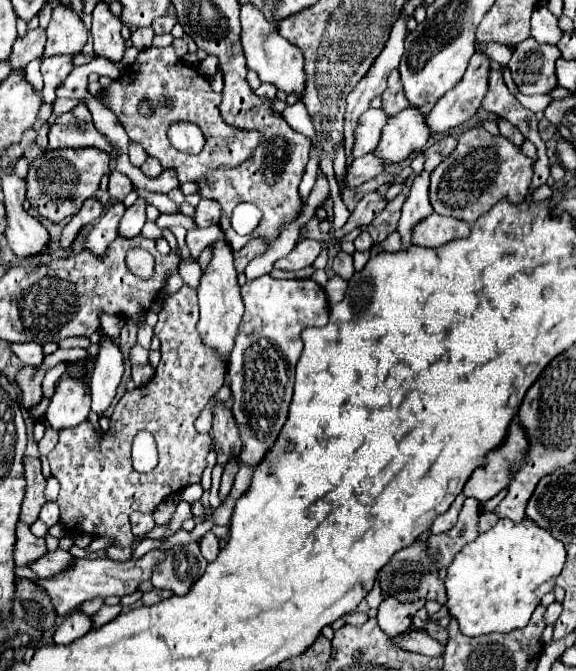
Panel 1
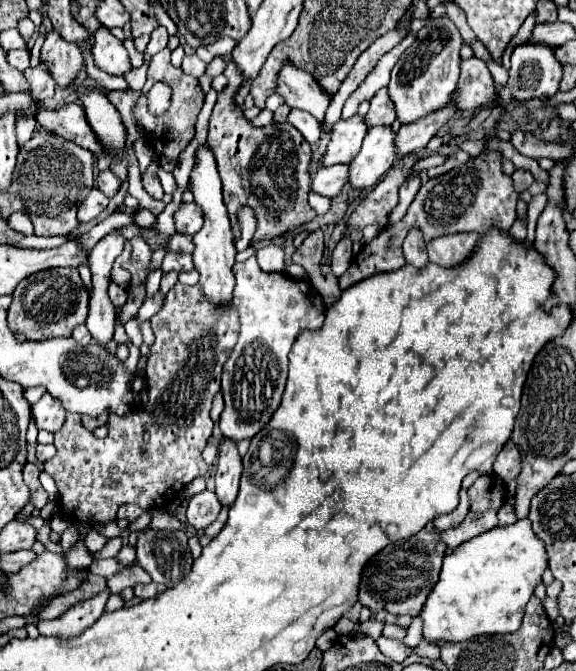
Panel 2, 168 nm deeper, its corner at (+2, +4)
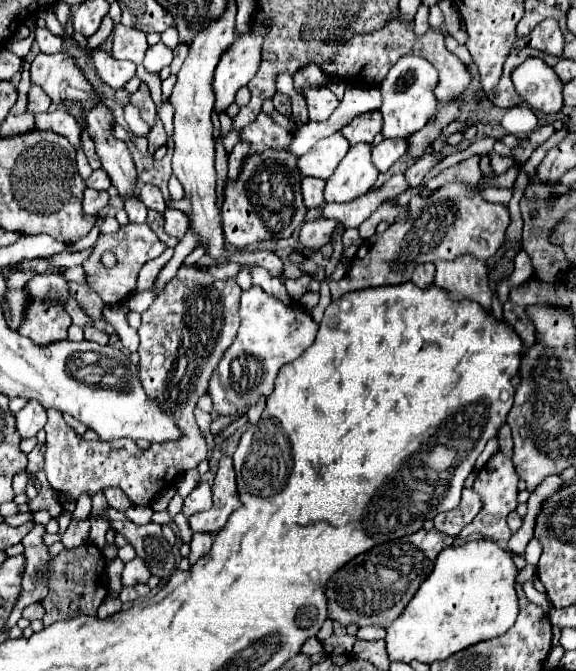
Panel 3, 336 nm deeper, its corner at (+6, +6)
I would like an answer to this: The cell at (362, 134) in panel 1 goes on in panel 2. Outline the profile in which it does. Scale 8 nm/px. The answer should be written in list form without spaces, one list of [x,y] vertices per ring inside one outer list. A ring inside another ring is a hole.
[[[354,115],[346,121],[338,121],[332,127],[332,135],[328,147],[320,159],[322,167],[350,163],[362,145],[362,137],[366,135],[366,125],[362,125],[362,115]]]

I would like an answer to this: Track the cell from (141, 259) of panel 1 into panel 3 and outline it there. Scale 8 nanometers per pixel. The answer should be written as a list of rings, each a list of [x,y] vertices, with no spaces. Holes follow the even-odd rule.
[[[128,223],[118,233],[100,235],[98,241],[96,241],[96,245],[94,245],[92,255],[84,261],[82,267],[86,269],[86,273],[90,277],[88,281],[90,281],[92,289],[102,297],[102,301],[106,305],[116,305],[116,303],[122,303],[134,291],[136,279],[138,279],[138,274],[144,263],[158,257],[158,255],[162,255],[164,249],[166,249],[166,245],[156,237],[156,233],[152,231],[147,223]],[[106,251],[114,253],[114,257],[116,257],[116,265],[114,267],[106,267],[100,261],[100,257]]]

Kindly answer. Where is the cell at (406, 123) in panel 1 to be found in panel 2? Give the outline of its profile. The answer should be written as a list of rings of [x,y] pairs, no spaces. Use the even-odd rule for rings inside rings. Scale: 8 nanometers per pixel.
[[[390,127],[366,133],[360,153],[350,163],[348,183],[352,189],[374,187],[390,171],[396,161],[394,137],[396,133]]]

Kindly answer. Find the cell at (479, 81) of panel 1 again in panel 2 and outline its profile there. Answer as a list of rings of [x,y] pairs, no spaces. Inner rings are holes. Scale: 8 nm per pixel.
[[[448,103],[446,109],[440,109],[438,113],[432,113],[430,117],[424,117],[422,121],[416,121],[414,125],[402,125],[394,139],[396,155],[404,157],[416,149],[426,147],[428,141],[436,135],[436,131],[454,117],[454,111],[456,109],[452,107],[452,103]]]

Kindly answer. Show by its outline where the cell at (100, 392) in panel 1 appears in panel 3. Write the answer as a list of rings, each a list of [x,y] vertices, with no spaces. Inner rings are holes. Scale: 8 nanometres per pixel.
[[[72,267],[72,269],[66,269],[64,277],[66,277],[68,281],[76,281],[76,283],[80,283],[80,285],[88,285],[88,279],[86,279],[86,271],[84,271],[84,267]]]

